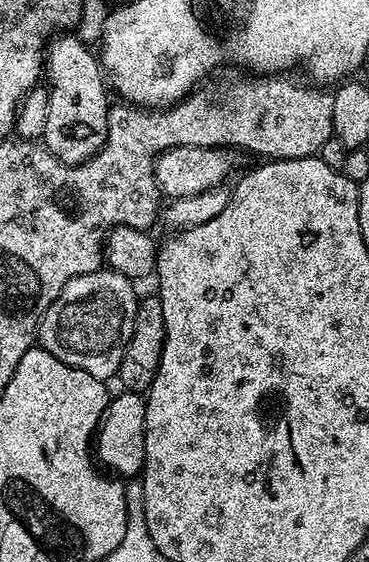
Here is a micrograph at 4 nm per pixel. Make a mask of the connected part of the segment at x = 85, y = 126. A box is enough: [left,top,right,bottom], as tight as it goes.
[42,33,110,164]

